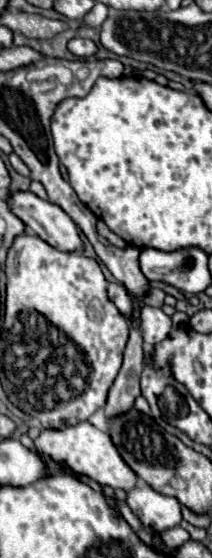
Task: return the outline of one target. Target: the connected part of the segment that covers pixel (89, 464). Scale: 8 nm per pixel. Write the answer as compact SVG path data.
M88 421L76 423L66 429L42 429L40 435L34 439L34 445L36 445L38 453L50 457L56 463L64 463L74 473L86 475L100 485L110 485L114 489L120 487L124 491L128 491L128 489L132 489L132 485L136 485L136 473L132 473L132 469L128 469L128 465L124 465L122 457L116 453L116 447L112 445L108 433L98 431Z

